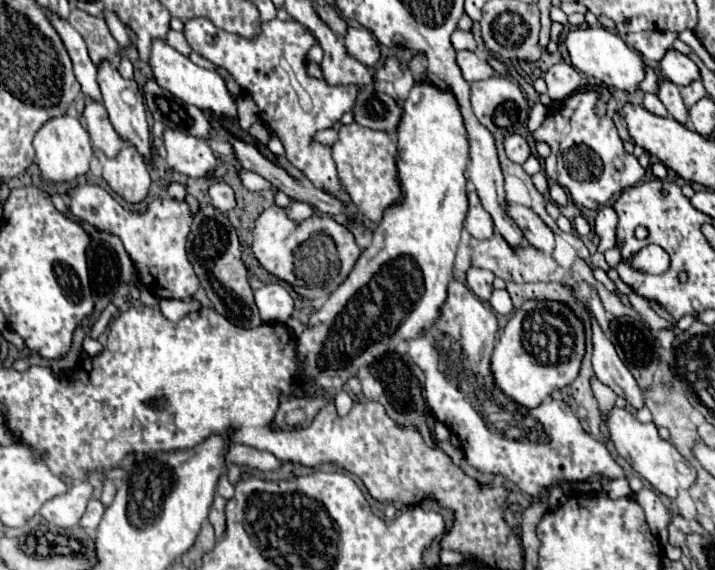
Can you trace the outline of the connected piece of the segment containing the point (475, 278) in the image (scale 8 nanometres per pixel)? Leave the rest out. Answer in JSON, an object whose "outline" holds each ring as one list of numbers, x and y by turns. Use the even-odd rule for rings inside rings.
{"outline":[[470,267,468,273,466,273,466,281,468,281,468,287,470,287,484,303,490,301,490,295,492,295,492,291,494,291,494,287,492,287,494,273,492,273,492,271]]}

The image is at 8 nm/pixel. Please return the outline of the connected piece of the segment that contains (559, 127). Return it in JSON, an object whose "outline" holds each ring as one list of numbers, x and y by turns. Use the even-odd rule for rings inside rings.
{"outline":[[576,91,566,103,560,103,558,109,548,113,542,127,534,133,536,139,552,147,550,157,544,161,546,175,564,187,578,207,586,209,604,207,616,193,636,185,646,173,634,155,624,153,612,117,598,117,594,113,598,99,598,91]]}

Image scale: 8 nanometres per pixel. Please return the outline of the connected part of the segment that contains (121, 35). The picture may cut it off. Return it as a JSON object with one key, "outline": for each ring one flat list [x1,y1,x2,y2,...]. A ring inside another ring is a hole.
{"outline":[[106,11,104,17,106,17,106,23,108,23,108,27,110,27,114,39,118,41,118,45,120,45,120,47,126,47,126,45,130,43,130,39,128,39,128,35,126,35,124,23,116,17,116,13,108,13,108,11]]}

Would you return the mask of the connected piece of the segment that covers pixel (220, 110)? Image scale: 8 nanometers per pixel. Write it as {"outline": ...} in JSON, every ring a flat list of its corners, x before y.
{"outline":[[158,37,152,39,152,43,150,43,148,65,150,65,152,73,154,73,156,83,158,83,162,89,168,89,174,97,182,99,184,103,196,105,196,107,202,109,202,111,212,111,214,115,224,115,224,117,232,117,232,119,238,117,238,113,236,113,236,103,234,103,234,99,230,97,224,79,222,79,216,71,208,71,208,69,202,69,202,67,194,65,186,55,178,53,174,47,170,47,168,43,164,43,164,41,158,39]]}

